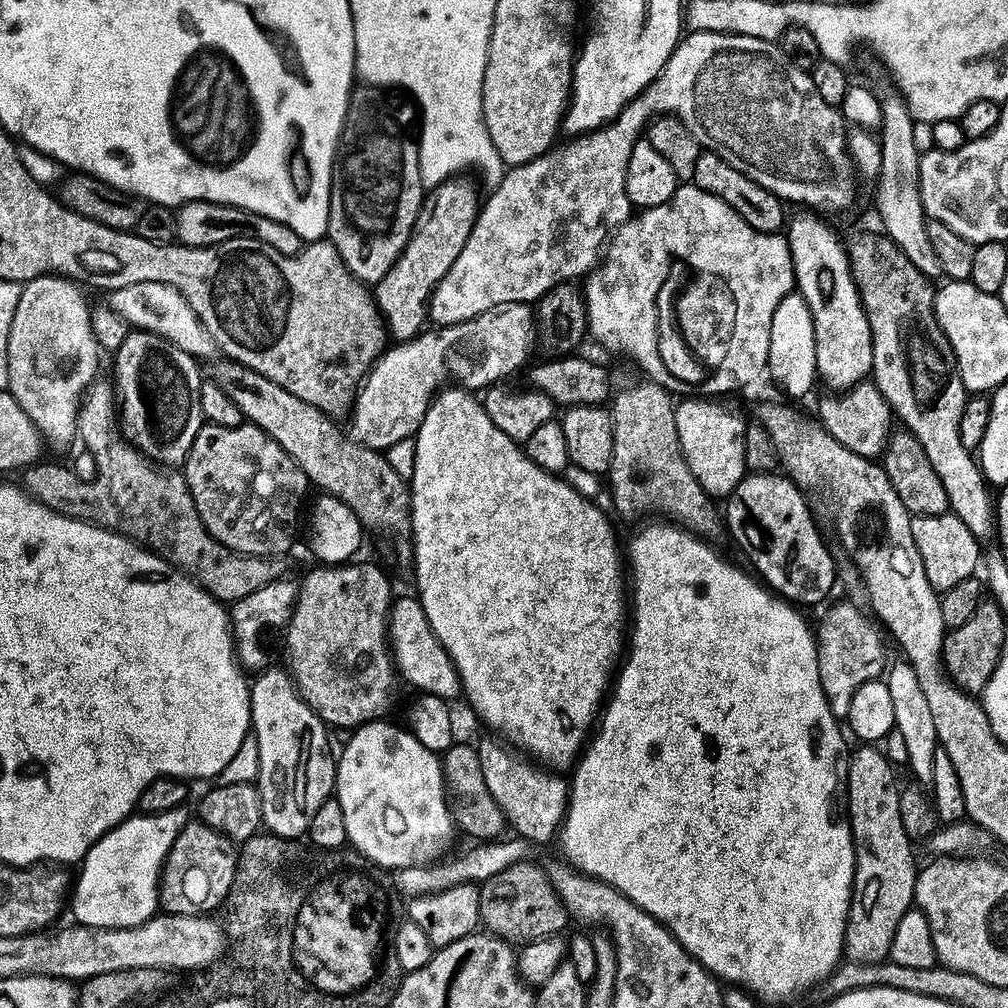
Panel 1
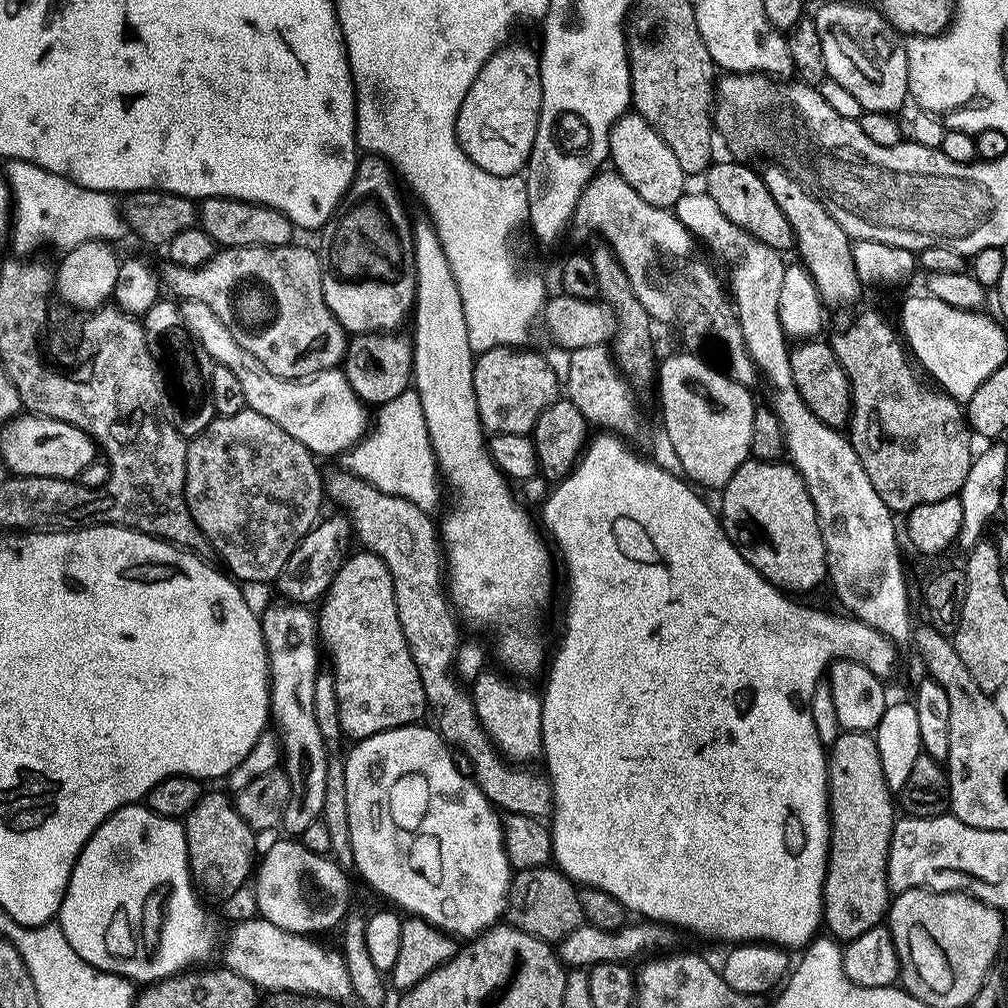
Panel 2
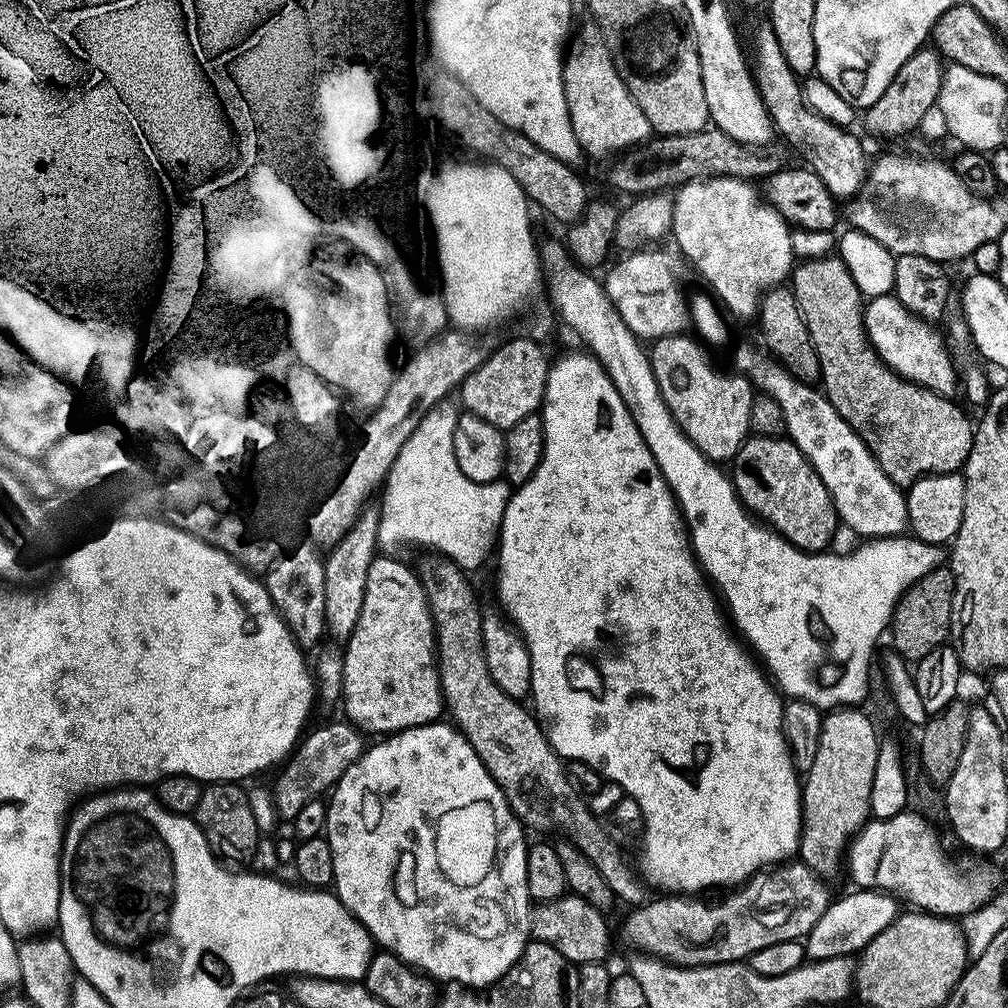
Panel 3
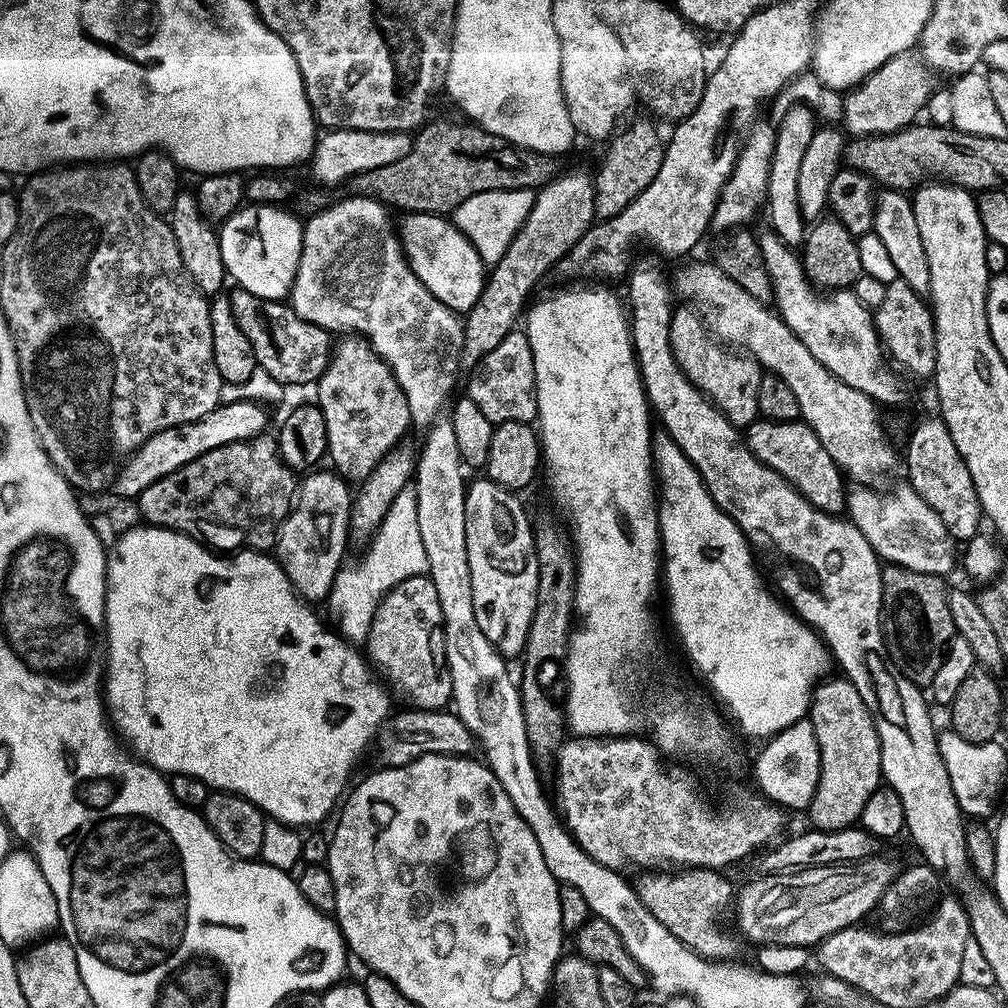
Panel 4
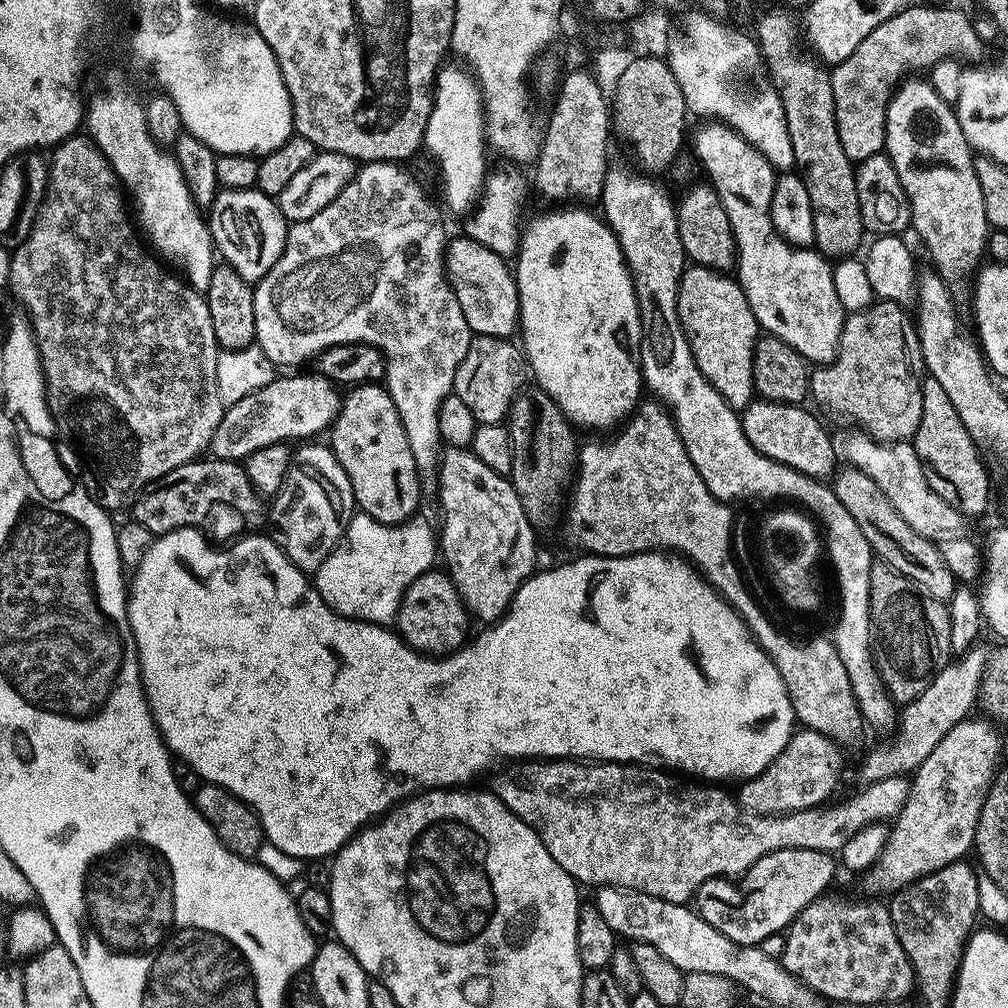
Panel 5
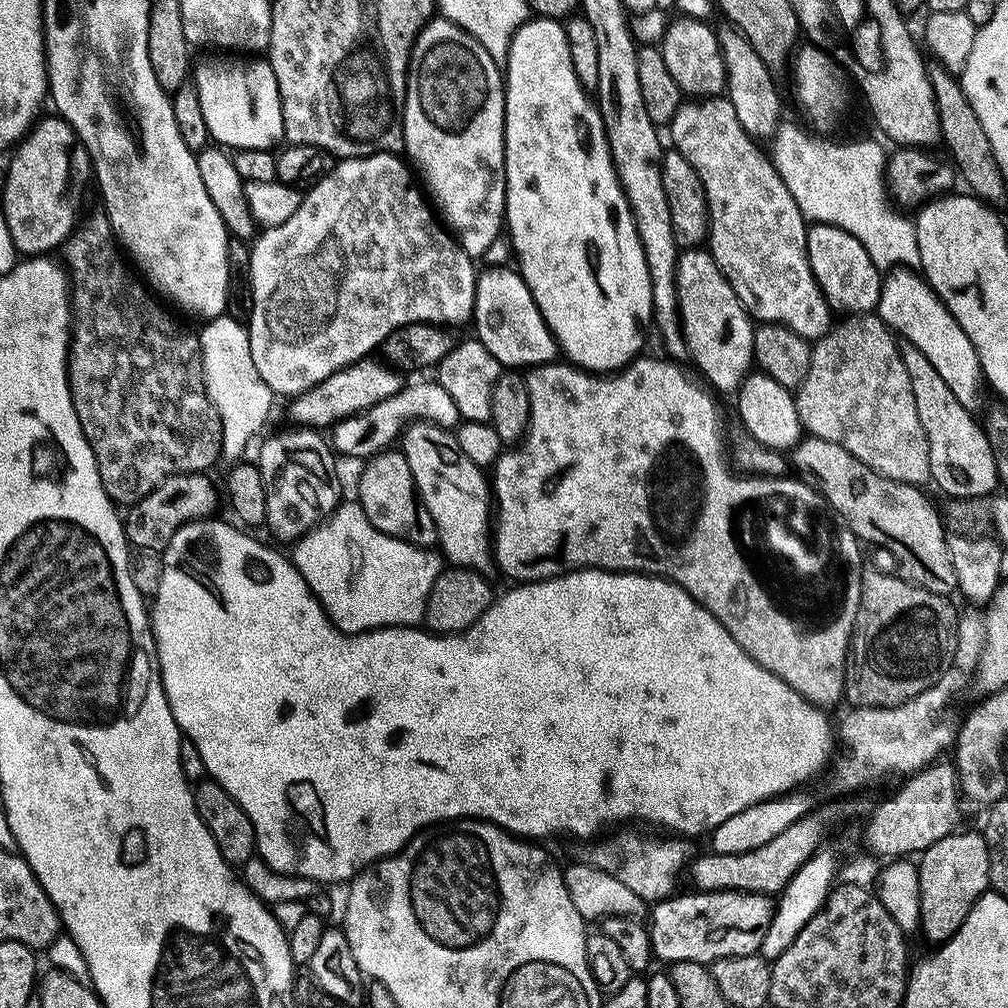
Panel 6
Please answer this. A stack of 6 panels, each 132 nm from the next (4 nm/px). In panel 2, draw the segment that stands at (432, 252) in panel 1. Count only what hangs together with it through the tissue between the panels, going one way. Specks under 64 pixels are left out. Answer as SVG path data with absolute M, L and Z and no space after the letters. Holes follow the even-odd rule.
M373 334L355 337L348 345L342 371L348 377L356 397L365 405L383 406L400 397L411 387L413 373L413 341L402 334Z

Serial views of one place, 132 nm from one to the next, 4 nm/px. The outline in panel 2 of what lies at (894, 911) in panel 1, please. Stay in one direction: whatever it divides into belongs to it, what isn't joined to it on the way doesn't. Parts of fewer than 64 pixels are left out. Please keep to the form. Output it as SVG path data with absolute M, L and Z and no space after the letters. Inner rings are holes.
M847 732L841 734L836 743L831 745L830 759L828 761L828 795L830 797L830 823L832 825L832 842L828 854L828 877L824 883L824 924L833 937L840 942L851 942L862 938L862 934L870 934L870 930L881 927L887 921L892 907L894 893L888 884L888 855L892 845L892 835L896 829L898 808L894 803L894 793L888 788L886 776L882 770L882 759L878 752L875 735L866 732Z

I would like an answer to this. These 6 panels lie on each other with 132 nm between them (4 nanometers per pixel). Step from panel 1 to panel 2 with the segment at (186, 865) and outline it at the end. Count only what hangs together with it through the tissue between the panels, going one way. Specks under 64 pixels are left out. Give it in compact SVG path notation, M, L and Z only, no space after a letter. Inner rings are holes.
M209 791L203 796L198 806L194 806L194 810L186 817L184 833L188 835L188 867L192 870L197 889L205 897L221 896L228 900L238 895L247 884L249 887L253 879L254 865L258 860L258 836L242 818L242 814L238 814L233 797L225 795Z

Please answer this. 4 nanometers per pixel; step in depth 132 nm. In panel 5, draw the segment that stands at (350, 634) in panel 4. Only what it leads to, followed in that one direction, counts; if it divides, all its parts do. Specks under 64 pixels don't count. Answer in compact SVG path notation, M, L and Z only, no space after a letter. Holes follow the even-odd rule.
M363 514L353 515L352 519L348 522L347 529L344 533L344 539L341 540L340 545L330 554L330 558L326 558L324 565L314 574L314 583L317 590L320 592L320 597L322 597L331 608L337 610L348 610L344 608L388 608L388 612L392 615L392 618L399 617L400 607L406 598L406 594L410 590L410 586L414 586L414 582L418 582L418 578L422 574L433 571L438 564L438 540L435 536L433 525L431 528L426 521L420 519L421 518L413 518L409 520L407 524L393 526L391 524L383 524Z

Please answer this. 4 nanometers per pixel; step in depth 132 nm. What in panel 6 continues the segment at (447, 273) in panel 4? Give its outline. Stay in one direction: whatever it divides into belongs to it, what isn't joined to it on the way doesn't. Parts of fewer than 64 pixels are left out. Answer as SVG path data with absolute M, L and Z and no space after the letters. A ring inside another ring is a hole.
M492 266L487 269L489 272L479 273L476 282L476 315L474 317L478 339L486 346L486 350L490 350L490 354L494 354L494 358L498 358L500 365L508 370L531 370L541 364L553 363L557 359L558 341L536 305L530 286L519 271L512 269L511 272L510 269L511 267L508 266Z

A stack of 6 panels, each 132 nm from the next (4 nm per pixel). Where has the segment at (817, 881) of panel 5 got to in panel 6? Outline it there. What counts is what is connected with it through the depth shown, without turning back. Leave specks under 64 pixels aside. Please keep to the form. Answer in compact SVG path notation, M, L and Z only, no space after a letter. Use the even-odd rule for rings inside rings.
M738 891L681 894L659 901L649 925L653 957L666 964L694 962L711 966L720 960L757 955L775 916L773 901L767 895Z

